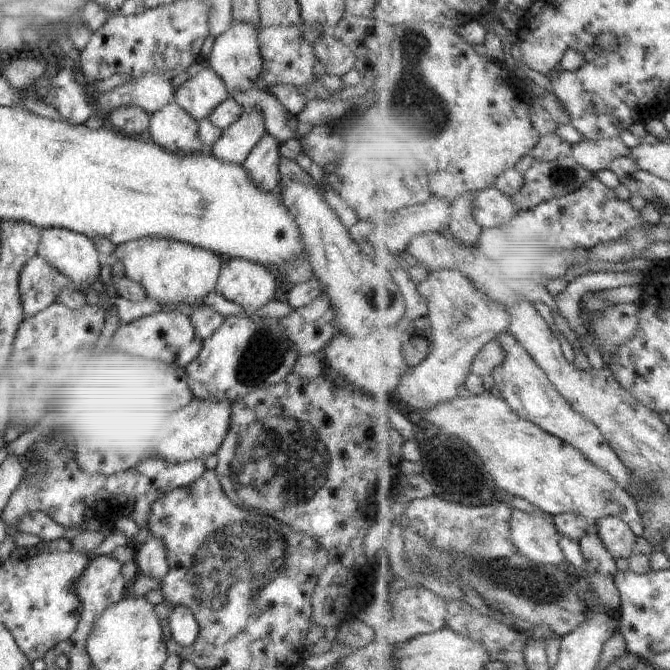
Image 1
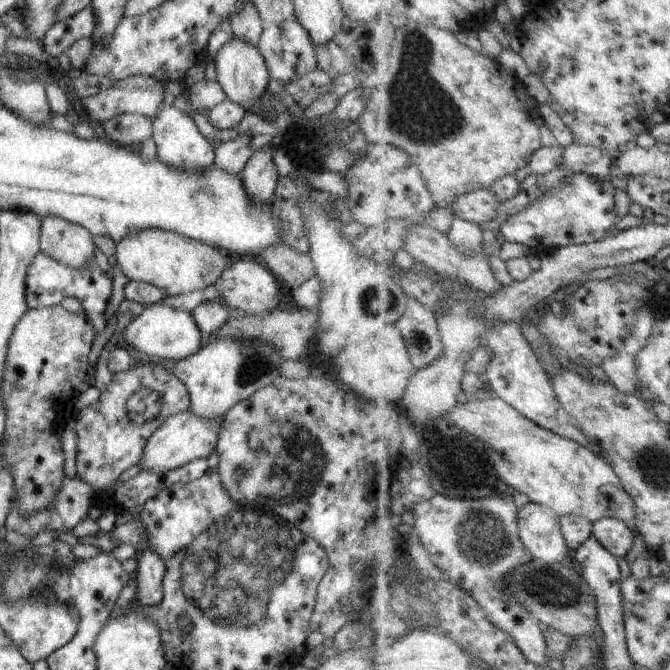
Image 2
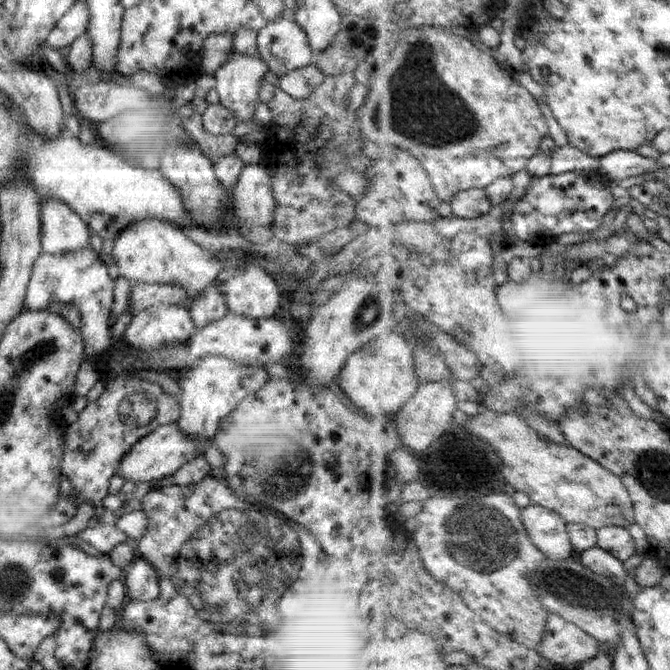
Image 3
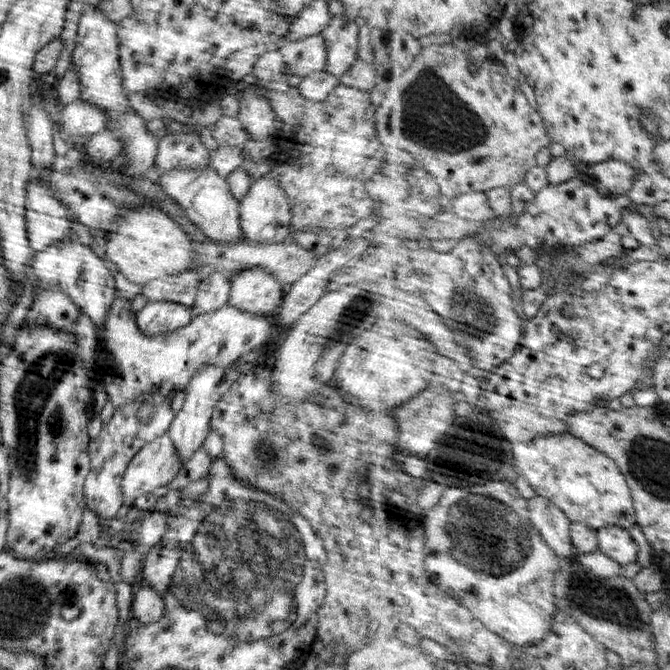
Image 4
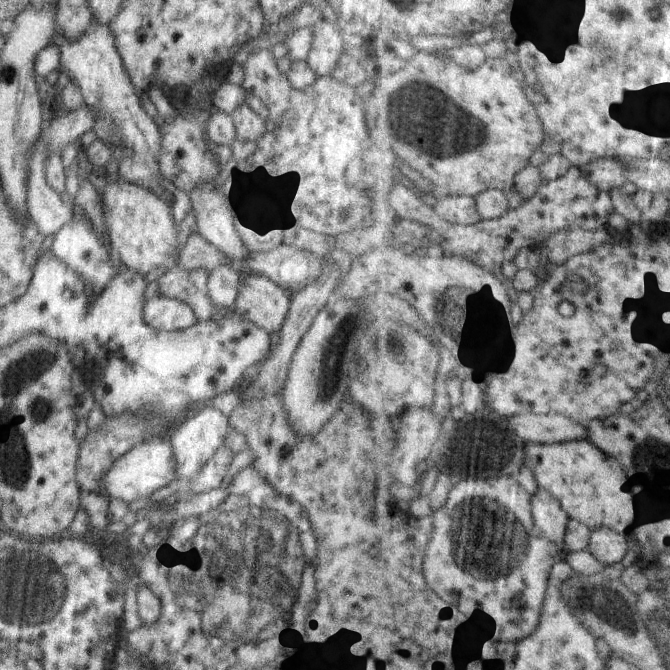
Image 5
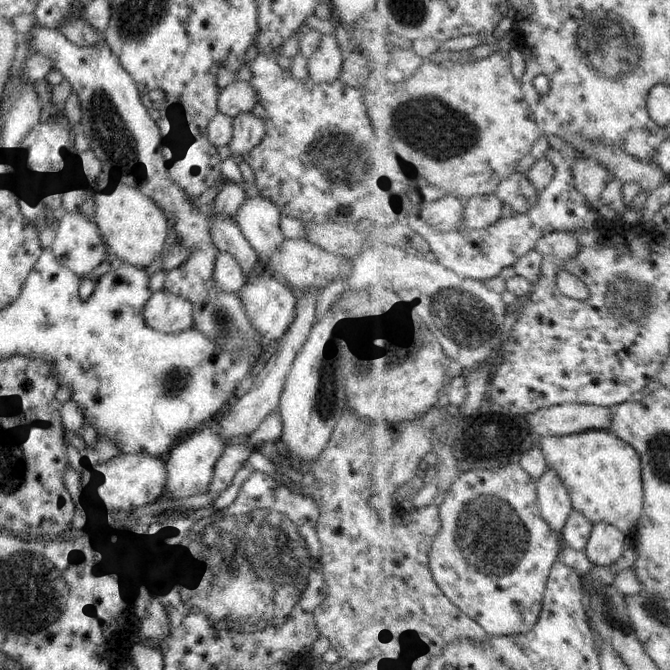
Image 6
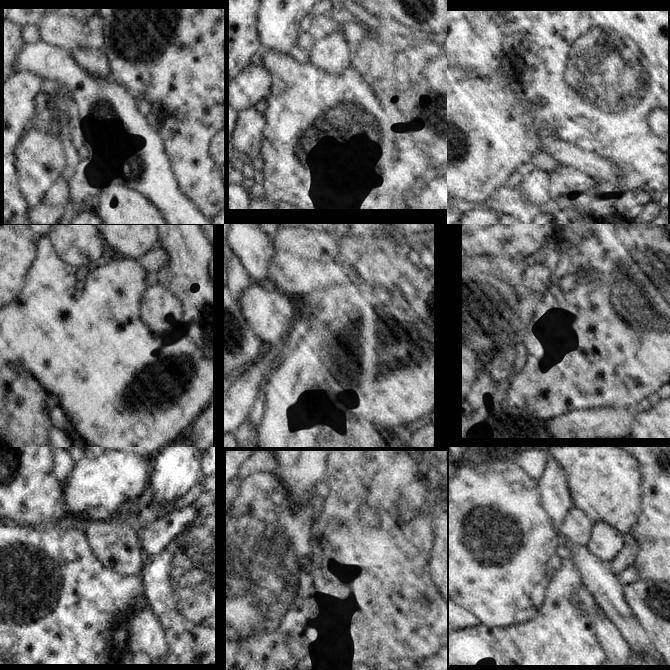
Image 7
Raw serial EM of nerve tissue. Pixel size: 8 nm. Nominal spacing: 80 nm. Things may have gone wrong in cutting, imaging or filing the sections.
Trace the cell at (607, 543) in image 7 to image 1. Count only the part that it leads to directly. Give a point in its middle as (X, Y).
(618, 537)

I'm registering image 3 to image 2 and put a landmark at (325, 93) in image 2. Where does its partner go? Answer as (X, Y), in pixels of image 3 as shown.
(322, 91)

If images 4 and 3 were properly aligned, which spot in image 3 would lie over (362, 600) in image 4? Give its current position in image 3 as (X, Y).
(358, 604)

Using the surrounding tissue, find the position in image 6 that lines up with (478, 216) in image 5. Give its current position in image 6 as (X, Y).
(472, 220)

